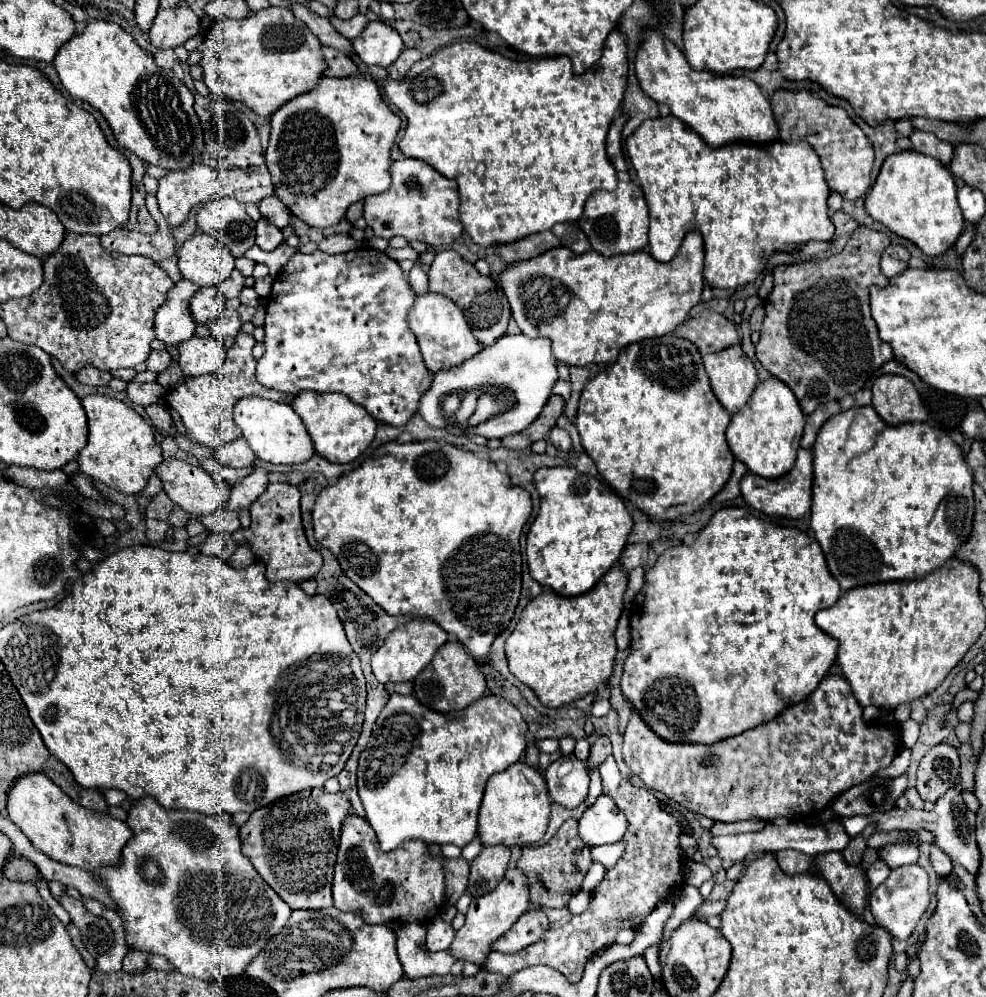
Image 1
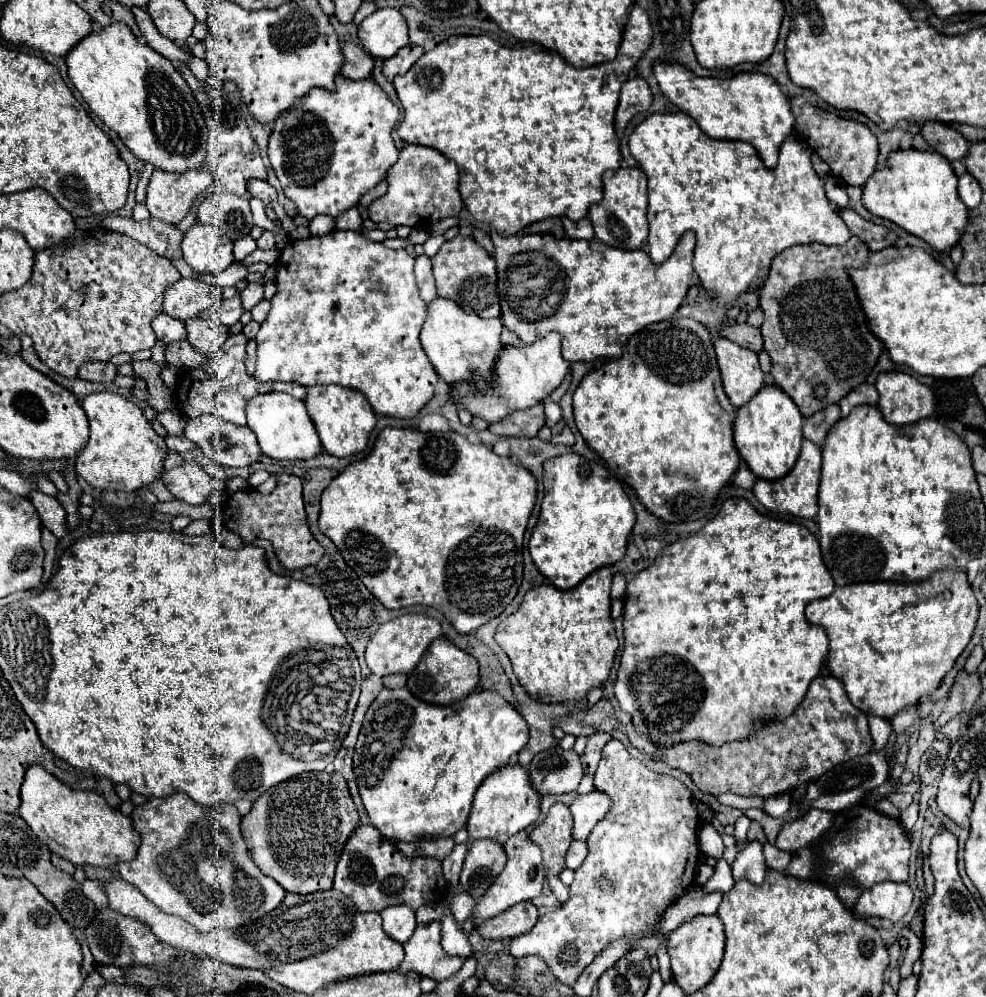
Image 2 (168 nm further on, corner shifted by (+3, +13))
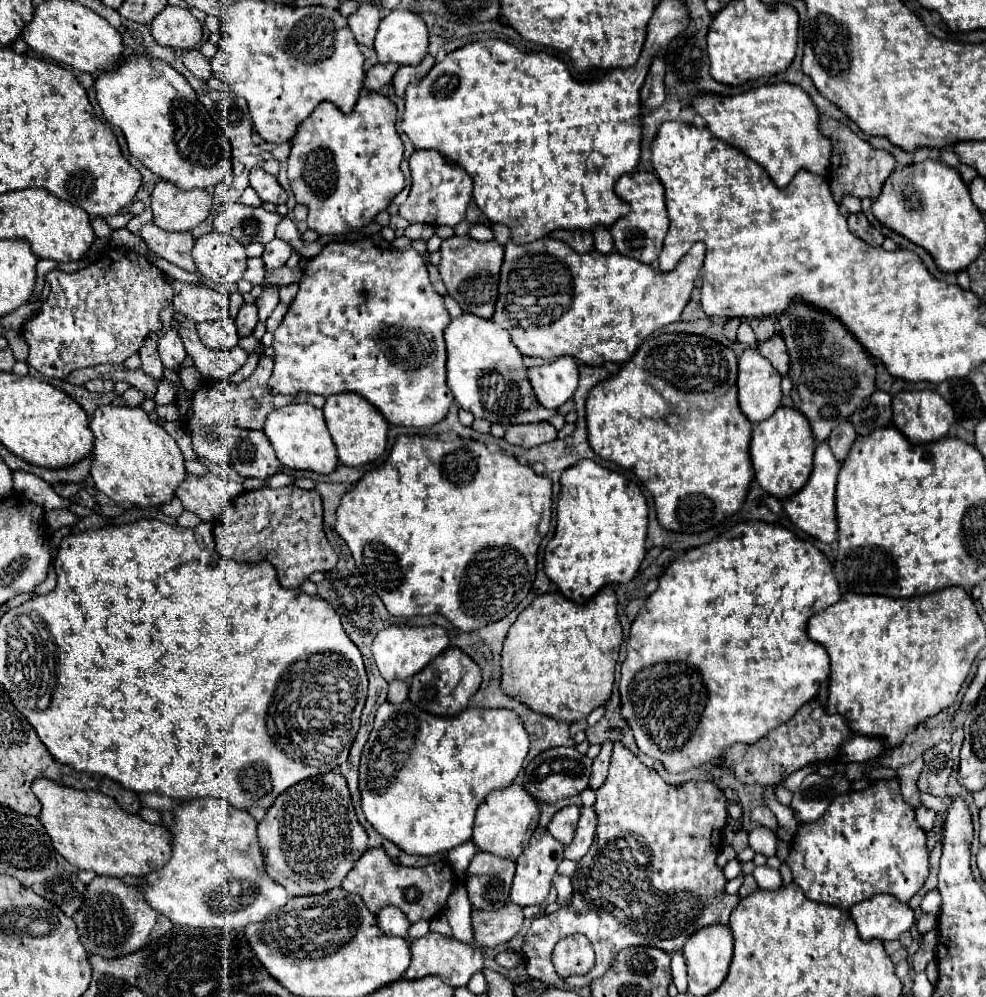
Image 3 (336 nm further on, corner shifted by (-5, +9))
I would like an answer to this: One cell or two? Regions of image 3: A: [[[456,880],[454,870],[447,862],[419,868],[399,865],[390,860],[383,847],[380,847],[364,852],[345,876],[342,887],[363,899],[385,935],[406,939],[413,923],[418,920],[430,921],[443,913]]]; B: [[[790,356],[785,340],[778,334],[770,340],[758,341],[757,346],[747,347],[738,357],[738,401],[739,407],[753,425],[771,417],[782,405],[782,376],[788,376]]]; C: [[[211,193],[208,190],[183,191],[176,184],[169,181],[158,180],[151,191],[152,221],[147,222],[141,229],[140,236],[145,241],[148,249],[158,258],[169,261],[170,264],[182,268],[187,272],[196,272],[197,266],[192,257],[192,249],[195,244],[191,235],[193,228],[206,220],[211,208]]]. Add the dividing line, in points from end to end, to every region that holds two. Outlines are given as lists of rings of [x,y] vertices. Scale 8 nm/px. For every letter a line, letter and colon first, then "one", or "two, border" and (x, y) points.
A: two, border (375, 915), (383, 906), (393, 905), (404, 913), (411, 924)
B: two, border (756, 347), (769, 362), (781, 376)
C: two, border (152, 221), (162, 229), (189, 231)

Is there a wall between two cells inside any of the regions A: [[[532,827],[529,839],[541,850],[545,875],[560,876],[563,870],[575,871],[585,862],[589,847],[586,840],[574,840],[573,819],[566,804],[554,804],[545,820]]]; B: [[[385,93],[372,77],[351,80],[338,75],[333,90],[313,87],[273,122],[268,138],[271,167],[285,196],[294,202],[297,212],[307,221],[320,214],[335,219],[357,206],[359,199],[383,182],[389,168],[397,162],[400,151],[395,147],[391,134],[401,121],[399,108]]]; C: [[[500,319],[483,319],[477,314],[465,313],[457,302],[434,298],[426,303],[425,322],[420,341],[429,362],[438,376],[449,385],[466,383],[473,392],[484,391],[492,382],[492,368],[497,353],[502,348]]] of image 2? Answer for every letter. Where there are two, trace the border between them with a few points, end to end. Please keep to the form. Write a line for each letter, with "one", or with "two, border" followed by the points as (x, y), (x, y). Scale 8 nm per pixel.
A: two, border (574, 840), (564, 856), (566, 868)
B: one
C: one

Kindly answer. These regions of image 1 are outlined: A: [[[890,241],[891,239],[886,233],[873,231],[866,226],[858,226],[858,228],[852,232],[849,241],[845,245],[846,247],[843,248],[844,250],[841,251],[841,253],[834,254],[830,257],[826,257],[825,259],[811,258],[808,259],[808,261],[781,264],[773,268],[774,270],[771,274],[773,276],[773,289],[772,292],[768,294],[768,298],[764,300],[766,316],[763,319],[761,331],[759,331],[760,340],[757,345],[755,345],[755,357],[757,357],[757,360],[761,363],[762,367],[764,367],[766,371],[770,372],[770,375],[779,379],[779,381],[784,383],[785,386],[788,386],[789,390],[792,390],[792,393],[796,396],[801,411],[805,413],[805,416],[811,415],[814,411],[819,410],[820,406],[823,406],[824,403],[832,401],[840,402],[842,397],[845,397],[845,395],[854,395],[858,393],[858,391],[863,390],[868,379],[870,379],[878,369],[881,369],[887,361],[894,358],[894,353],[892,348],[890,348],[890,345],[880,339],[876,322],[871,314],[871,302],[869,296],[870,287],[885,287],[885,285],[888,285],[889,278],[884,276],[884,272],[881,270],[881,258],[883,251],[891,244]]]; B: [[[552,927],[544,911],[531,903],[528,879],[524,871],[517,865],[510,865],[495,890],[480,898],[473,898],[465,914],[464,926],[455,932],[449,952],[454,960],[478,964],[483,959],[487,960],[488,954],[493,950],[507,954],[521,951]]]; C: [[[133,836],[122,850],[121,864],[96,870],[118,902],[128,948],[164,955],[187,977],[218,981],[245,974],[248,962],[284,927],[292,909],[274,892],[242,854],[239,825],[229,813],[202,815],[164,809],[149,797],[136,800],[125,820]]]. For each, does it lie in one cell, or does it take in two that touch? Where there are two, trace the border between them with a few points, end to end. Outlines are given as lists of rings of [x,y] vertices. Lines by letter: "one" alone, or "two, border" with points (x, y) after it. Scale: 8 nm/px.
A: one
B: two, border (533, 907), (528, 909), (492, 944), (492, 950)
C: one

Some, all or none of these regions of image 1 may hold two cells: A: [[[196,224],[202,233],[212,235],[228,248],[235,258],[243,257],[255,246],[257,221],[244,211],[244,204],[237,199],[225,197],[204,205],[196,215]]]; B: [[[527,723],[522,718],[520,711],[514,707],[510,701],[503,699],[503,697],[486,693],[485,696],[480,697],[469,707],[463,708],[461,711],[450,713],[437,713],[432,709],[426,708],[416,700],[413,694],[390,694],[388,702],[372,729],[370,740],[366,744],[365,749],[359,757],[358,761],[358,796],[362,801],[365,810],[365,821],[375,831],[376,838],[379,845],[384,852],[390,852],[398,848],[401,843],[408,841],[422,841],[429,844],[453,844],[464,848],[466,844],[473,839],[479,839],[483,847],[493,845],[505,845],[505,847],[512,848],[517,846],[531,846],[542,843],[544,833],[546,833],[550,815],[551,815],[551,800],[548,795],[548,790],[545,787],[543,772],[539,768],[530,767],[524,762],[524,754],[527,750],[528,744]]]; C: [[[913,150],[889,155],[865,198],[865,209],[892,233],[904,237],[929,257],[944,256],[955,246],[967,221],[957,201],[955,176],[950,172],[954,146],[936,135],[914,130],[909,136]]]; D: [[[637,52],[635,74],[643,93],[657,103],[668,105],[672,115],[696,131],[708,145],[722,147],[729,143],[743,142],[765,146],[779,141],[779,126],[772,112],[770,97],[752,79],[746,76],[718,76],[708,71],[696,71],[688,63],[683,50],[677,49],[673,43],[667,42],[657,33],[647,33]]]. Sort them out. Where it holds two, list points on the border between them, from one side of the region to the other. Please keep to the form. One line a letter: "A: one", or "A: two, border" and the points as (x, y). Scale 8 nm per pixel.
A: one
B: two, border (523, 759), (517, 760), (504, 770), (495, 772), (486, 781), (477, 814), (477, 837)
C: two, border (913, 150), (937, 158), (948, 167)
D: one

